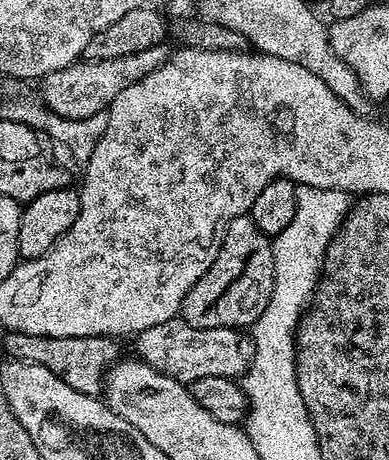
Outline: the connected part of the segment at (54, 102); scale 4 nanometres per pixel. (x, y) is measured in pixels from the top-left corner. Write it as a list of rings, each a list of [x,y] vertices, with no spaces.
[[[159,43],[150,49],[142,49],[126,57],[88,59],[71,63],[66,69],[58,69],[44,76],[42,99],[50,110],[64,118],[82,119],[92,117],[96,113],[107,112],[114,97],[118,97],[122,89],[134,85],[134,81],[142,81],[146,73],[154,73],[154,69],[158,69],[168,60],[170,51],[166,48],[164,43]]]

